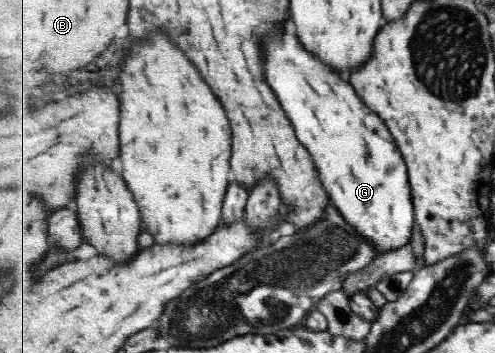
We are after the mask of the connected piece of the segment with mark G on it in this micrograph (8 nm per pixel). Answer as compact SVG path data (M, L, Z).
M284 25L264 37L264 56L267 59L267 80L275 90L280 104L291 118L296 135L311 151L320 171L323 187L330 194L331 203L356 228L361 236L382 252L395 251L408 245L415 219L415 202L407 163L403 159L392 131L378 113L368 107L350 79L344 78L332 65L308 51L298 34L290 34Z

